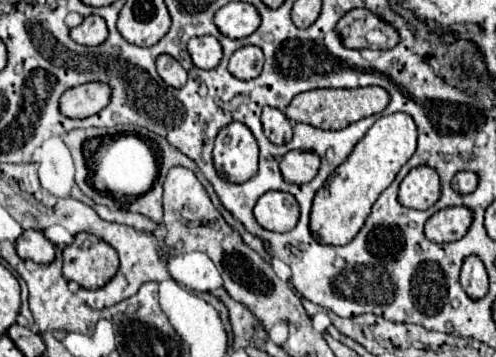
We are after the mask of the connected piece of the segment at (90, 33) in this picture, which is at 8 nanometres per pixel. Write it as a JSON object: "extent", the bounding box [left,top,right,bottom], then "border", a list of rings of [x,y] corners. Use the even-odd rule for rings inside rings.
{"extent":[70,16,108,46],"border":[[[88,16],[84,18],[84,22],[76,28],[70,30],[70,36],[74,42],[84,44],[84,46],[98,46],[108,38],[108,28],[106,28],[106,20],[102,16]]]}

